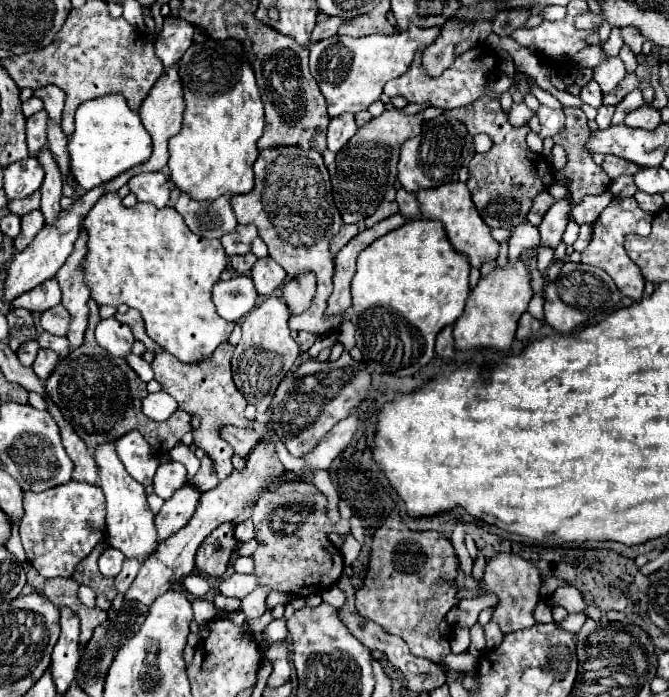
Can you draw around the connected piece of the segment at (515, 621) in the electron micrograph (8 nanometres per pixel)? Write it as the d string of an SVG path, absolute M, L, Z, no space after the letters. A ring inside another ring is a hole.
M497 553L497 557L491 557L485 565L485 573L481 581L475 581L473 575L465 575L461 567L457 567L457 597L459 599L475 599L483 595L495 595L499 603L493 607L493 621L499 625L499 629L507 635L519 629L533 627L537 621L533 617L537 605L543 601L541 595L541 573L533 561L523 559L519 553Z

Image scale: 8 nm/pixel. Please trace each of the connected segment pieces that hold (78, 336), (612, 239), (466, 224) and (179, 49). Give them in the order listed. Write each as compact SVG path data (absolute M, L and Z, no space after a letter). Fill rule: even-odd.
M81 227L73 253L55 275L63 291L63 305L71 313L71 325L67 335L71 343L71 351L83 343L83 333L87 329L87 317L89 317L89 307L87 307L89 287L85 285L85 275L81 273L81 261L85 261L85 253L87 253L87 231Z
M615 197L601 213L599 217L593 221L593 237L591 243L585 247L585 251L581 253L581 261L595 265L603 271L607 271L615 285L619 287L619 291L627 297L631 297L633 301L639 301L643 297L645 291L645 277L641 273L641 269L637 269L637 265L633 265L633 261L629 259L629 255L623 249L623 239L629 233L639 233L641 237L651 233L651 223L653 223L653 215L645 213L639 209L637 201L633 197Z
M457 181L457 183L441 185L437 189L423 189L423 191L417 193L417 201L421 205L421 211L423 211L425 219L443 223L443 227L447 229L445 233L447 233L449 243L455 247L457 253L461 253L461 255L465 255L469 259L471 267L479 269L483 263L497 261L501 245L493 239L491 229L485 225L485 221L477 213L475 205L471 201L471 193L469 193L465 183Z
M171 15L165 19L163 29L155 41L155 53L161 59L163 67L171 67L185 55L185 51L193 43L193 33L195 27L185 19Z

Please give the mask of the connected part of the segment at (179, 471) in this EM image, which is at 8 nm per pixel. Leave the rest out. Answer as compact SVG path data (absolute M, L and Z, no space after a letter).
M169 461L165 465L159 465L159 469L155 473L155 479L153 479L155 493L161 499L169 499L179 487L185 485L185 481L187 481L185 473L187 473L185 467L177 461Z

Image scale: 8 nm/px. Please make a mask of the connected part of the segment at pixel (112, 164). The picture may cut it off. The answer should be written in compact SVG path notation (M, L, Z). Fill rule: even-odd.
M111 93L93 101L85 101L77 109L75 133L69 137L67 147L71 155L71 173L77 185L89 191L149 161L153 143L151 143L151 135L141 123L139 113L129 109L121 93Z

